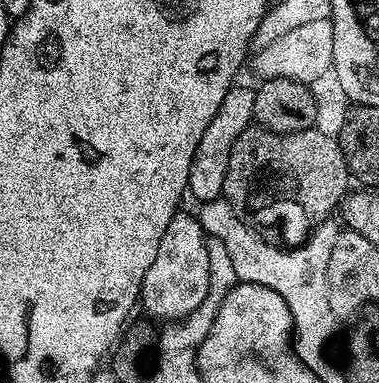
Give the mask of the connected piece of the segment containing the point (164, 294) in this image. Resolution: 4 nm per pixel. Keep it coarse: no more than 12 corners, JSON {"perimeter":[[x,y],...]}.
{"perimeter":[[193,213],[164,228],[141,309],[162,324],[208,294],[207,233]]}

